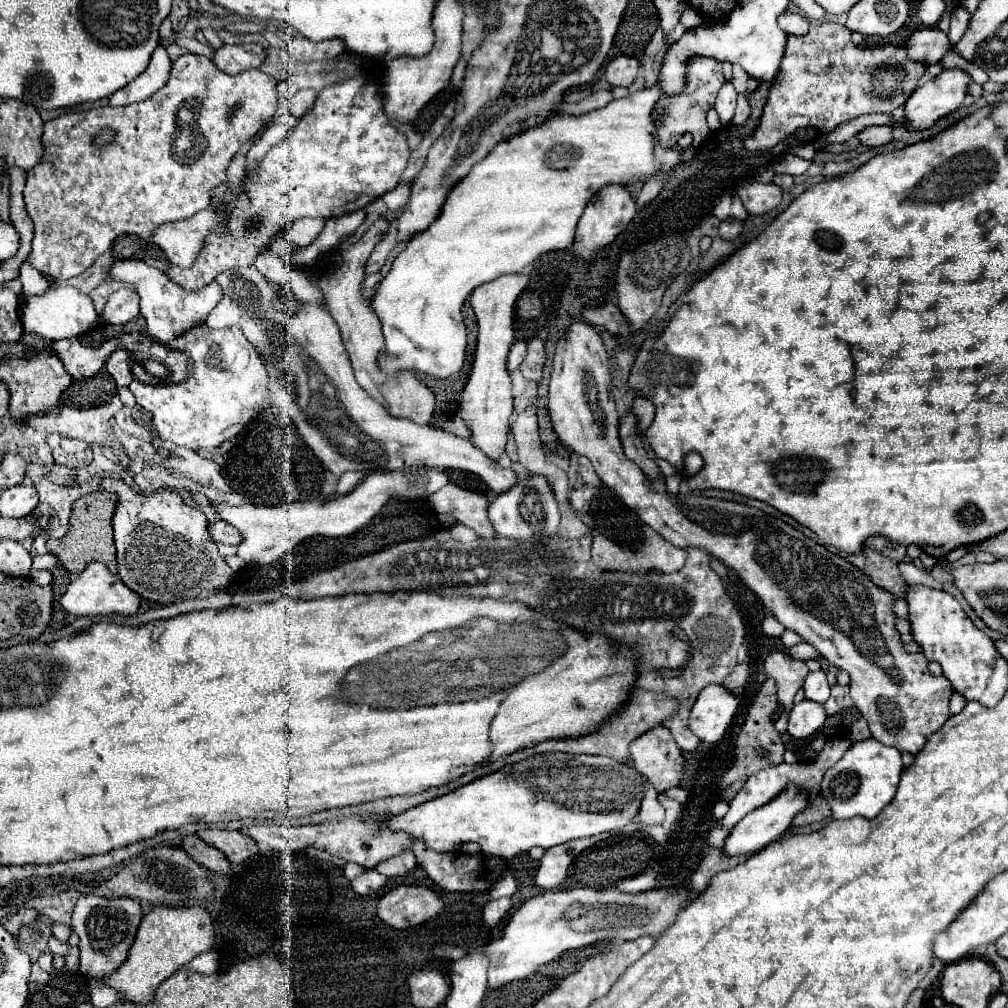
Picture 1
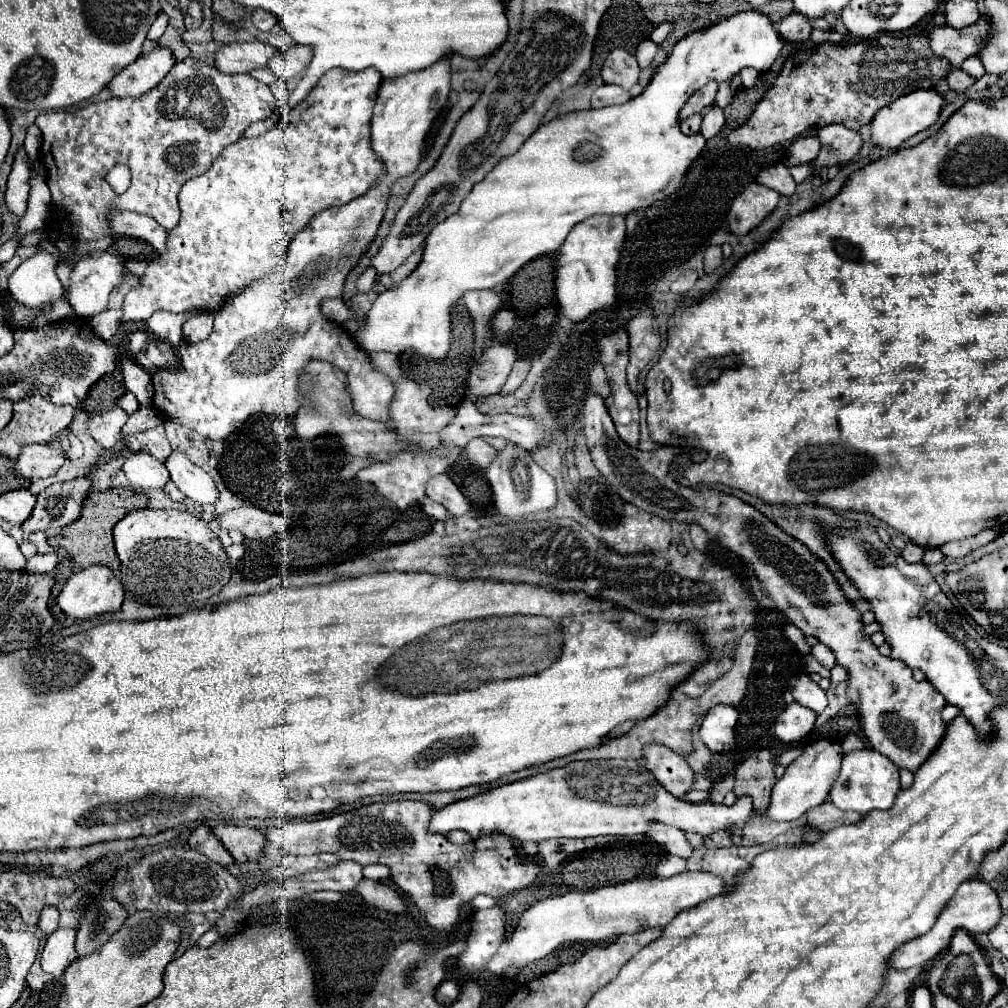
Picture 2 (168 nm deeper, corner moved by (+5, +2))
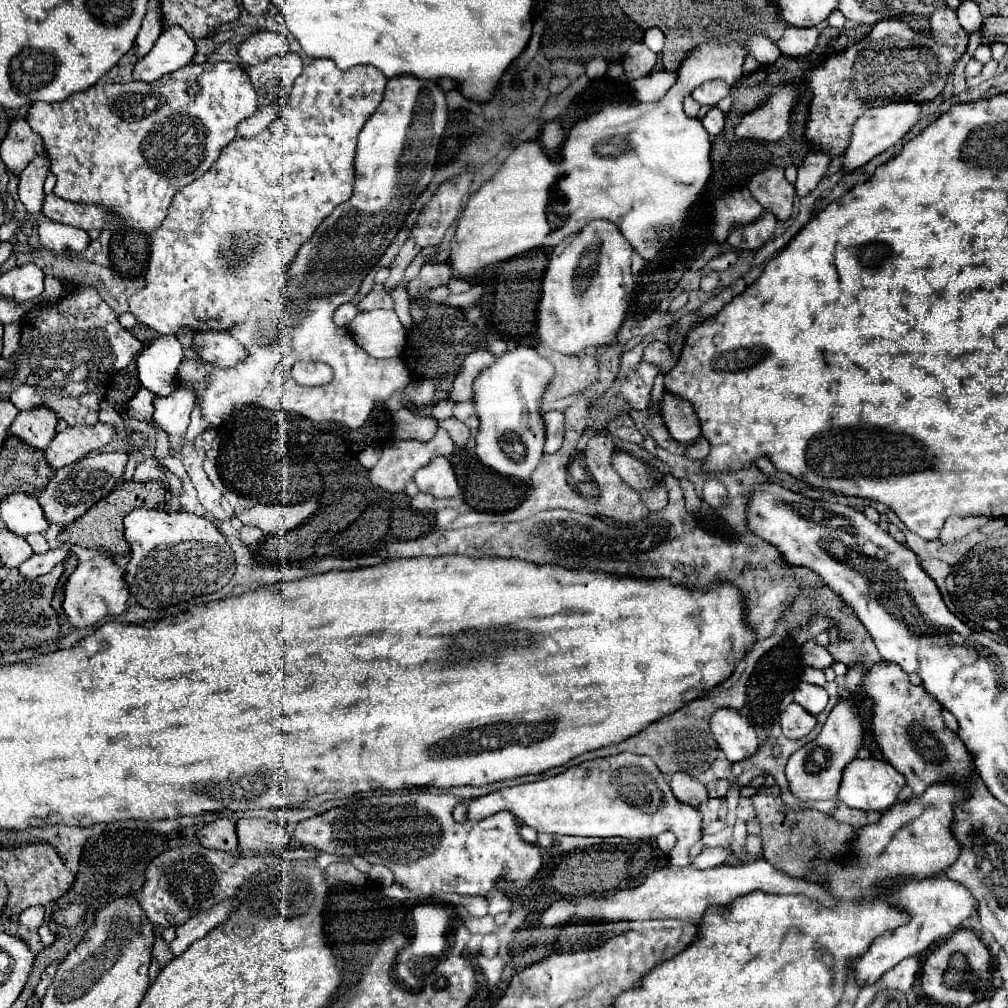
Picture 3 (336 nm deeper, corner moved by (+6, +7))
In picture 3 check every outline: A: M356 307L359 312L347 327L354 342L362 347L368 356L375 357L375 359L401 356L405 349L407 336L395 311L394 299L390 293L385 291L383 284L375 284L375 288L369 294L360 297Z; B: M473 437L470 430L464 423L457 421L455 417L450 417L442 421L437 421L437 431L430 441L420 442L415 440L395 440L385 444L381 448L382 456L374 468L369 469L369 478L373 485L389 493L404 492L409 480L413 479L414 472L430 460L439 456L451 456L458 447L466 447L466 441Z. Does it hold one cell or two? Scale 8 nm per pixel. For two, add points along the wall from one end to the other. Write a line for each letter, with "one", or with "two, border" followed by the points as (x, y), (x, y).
A: two, border (394, 310), (376, 307), (359, 311)
B: two, border (437, 428), (442, 428), (452, 439), (456, 447)

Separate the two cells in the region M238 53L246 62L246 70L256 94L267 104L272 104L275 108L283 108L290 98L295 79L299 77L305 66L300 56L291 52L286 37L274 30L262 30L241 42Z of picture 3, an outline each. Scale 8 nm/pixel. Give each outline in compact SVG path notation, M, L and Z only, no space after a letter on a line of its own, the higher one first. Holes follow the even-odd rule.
M262 30L239 44L239 57L246 62L246 67L268 61L271 57L287 55L290 45L284 35L274 30Z
M289 52L246 67L246 70L256 94L267 104L281 109L287 104L295 79L302 73L304 66L298 54Z

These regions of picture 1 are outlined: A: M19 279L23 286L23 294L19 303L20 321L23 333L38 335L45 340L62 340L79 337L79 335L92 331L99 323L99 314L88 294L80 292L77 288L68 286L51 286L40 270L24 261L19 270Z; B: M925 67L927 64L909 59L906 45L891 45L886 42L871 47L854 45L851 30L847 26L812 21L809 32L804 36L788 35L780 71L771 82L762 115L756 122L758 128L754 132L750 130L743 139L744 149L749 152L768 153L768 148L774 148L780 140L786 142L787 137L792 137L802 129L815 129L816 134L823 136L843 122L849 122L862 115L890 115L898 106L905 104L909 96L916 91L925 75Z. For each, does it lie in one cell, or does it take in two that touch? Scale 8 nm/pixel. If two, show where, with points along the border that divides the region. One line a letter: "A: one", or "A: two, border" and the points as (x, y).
A: two, border (50, 286), (39, 293), (23, 293)
B: one

